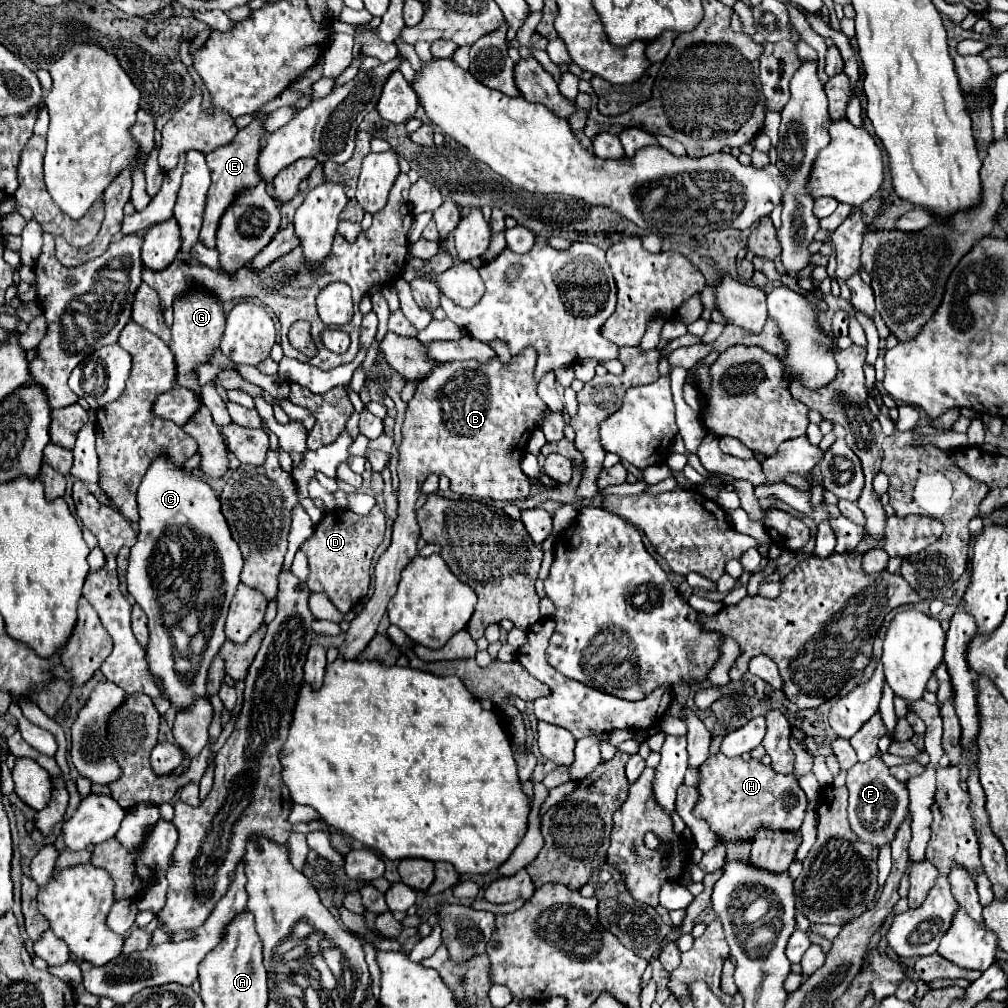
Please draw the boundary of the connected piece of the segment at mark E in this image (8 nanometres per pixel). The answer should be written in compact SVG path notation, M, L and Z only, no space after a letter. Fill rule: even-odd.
M253 119L253 123L249 127L239 129L237 137L231 143L223 145L223 147L217 147L215 151L207 153L207 165L211 169L213 183L211 183L209 193L207 193L207 209L203 213L203 229L199 233L199 239L209 249L215 249L215 233L219 229L219 221L221 221L223 213L227 211L227 207L235 201L237 193L241 193L245 189L251 189L251 187L255 187L261 181L257 171L255 171L255 159L257 159L259 149L261 149L261 139L263 139L261 121Z

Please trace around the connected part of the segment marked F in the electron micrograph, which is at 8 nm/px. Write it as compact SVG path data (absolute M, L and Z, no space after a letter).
M881 753L871 757L865 763L855 763L847 771L847 789L849 789L849 823L851 829L863 839L873 843L875 847L881 847L885 843L893 841L895 829L899 827L899 821L907 815L909 805L909 791L907 785L895 779L889 773L889 767L883 763Z

